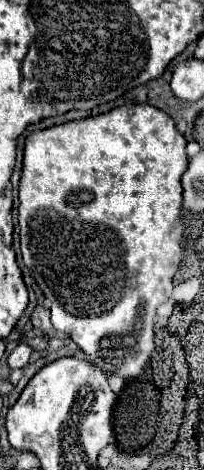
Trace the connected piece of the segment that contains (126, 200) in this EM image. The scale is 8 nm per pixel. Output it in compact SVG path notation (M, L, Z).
M130 104L114 108L106 114L66 122L60 126L52 126L46 130L36 130L26 138L22 176L20 176L20 192L18 192L18 222L20 222L20 240L22 240L22 258L30 268L32 278L42 288L44 296L52 304L52 324L56 330L66 332L92 360L92 364L100 366L104 372L120 372L124 378L136 378L144 364L148 362L154 350L154 318L156 308L172 296L174 274L180 268L184 254L184 222L182 222L182 184L180 178L188 168L186 154L186 138L176 130L174 120L150 106L150 104Z

